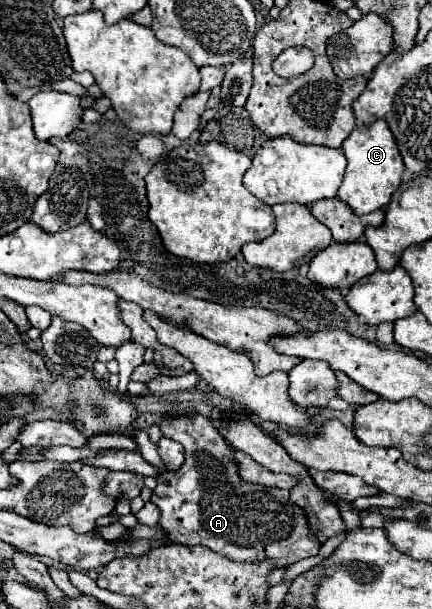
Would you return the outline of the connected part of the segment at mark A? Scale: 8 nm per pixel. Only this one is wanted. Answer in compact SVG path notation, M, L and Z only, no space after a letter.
M203 415L179 417L173 421L159 423L159 427L165 437L181 443L185 449L185 463L181 465L181 469L177 469L175 473L173 471L161 473L157 477L157 487L151 497L151 501L161 511L159 525L171 543L205 545L205 547L225 555L227 559L247 561L247 563L255 563L255 561L261 561L263 557L271 557L277 567L293 565L301 559L315 557L319 553L321 545L319 545L317 537L309 531L305 513L299 511L299 507L289 501L289 491L241 481L237 475L237 467L233 465L233 461L227 455L227 453L231 453L231 447L219 435L219 431L215 431L213 423L207 417L203 417Z

